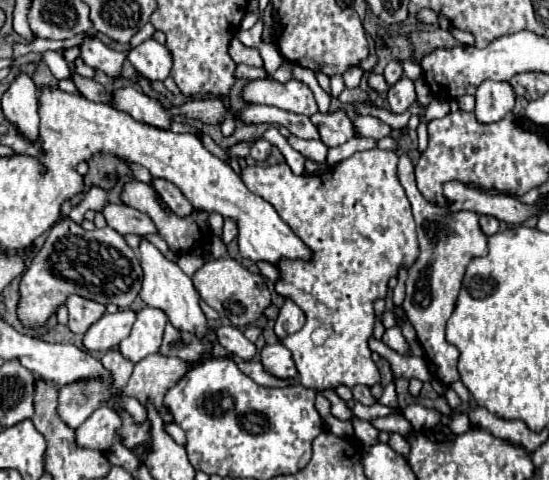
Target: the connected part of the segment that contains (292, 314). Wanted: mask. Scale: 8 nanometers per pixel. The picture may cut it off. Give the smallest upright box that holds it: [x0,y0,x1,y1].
[274,301,306,341]

